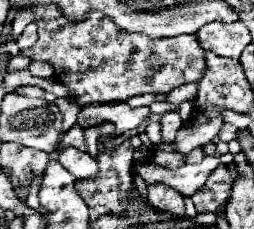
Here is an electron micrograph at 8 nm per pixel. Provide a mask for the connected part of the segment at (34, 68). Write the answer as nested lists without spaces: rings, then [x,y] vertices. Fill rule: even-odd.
[[[31,61],[29,65],[29,71],[35,75],[35,77],[43,77],[43,79],[49,79],[53,75],[53,69],[49,63],[43,63],[43,61]]]

